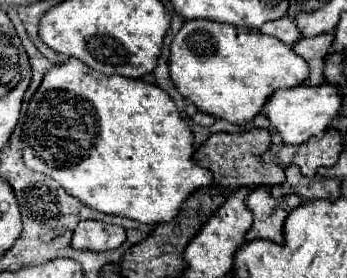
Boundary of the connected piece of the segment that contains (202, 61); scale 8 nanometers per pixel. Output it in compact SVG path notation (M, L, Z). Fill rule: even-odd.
M186 20L184 26L172 40L170 46L170 78L176 90L190 102L196 104L200 112L228 120L230 124L250 122L264 106L266 96L278 88L290 88L306 82L308 64L302 56L294 54L292 48L282 44L278 38L258 34L258 30L246 30L230 24L220 24L212 20Z

